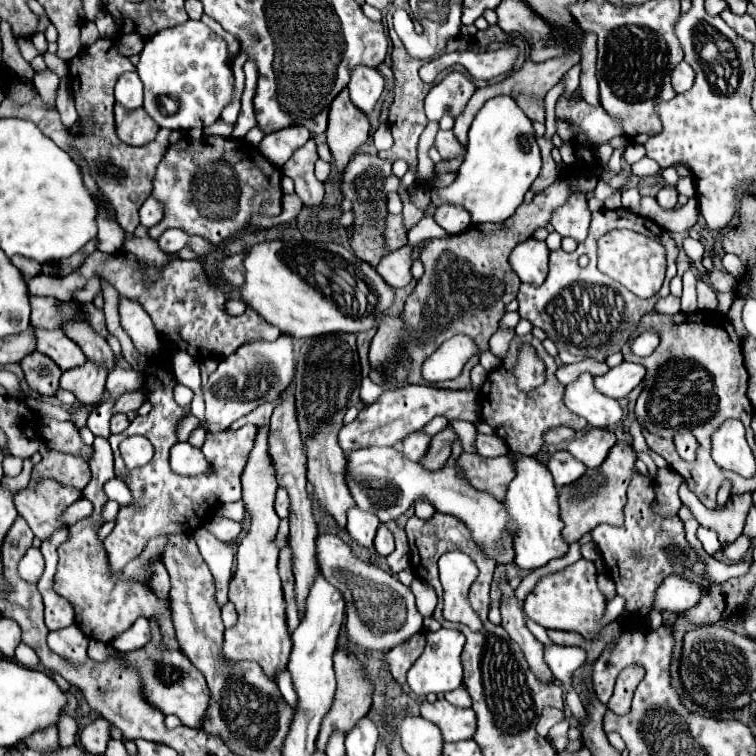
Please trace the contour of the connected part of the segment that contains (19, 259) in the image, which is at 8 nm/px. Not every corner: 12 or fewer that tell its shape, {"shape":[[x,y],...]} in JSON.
{"shape":[[11,256],[13,264],[25,278],[37,276],[41,264]]}

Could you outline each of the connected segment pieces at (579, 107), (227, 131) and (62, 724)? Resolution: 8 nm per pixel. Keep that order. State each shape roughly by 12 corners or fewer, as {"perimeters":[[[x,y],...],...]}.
{"perimeters":[[[563,96],[557,118],[577,124],[593,144],[625,136],[603,106]],[[223,118],[205,128],[205,136],[225,136],[233,134],[233,124],[227,124]],[[69,714],[57,720],[59,744],[73,746],[77,742],[77,722]]]}

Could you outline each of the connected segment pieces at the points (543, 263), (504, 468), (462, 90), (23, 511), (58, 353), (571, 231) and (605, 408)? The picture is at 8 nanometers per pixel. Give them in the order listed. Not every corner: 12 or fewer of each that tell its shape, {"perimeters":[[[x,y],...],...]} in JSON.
{"perimeters":[[[529,238],[511,252],[523,282],[539,286],[549,272],[549,248]],[[463,452],[459,462],[473,488],[497,500],[513,480],[505,456]],[[449,72],[425,98],[429,122],[459,116],[475,92],[461,72]],[[49,478],[15,492],[19,516],[39,540],[83,494]],[[33,328],[37,352],[61,370],[87,360],[61,330]],[[571,192],[551,216],[561,236],[585,240],[591,210],[585,192]],[[587,372],[565,388],[571,412],[595,428],[623,416],[619,402],[597,392]]]}

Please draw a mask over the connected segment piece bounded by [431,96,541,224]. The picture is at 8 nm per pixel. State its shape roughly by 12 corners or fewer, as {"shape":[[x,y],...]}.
{"shape":[[511,96],[483,104],[455,182],[435,206],[473,224],[515,214],[539,170],[529,118]]}

